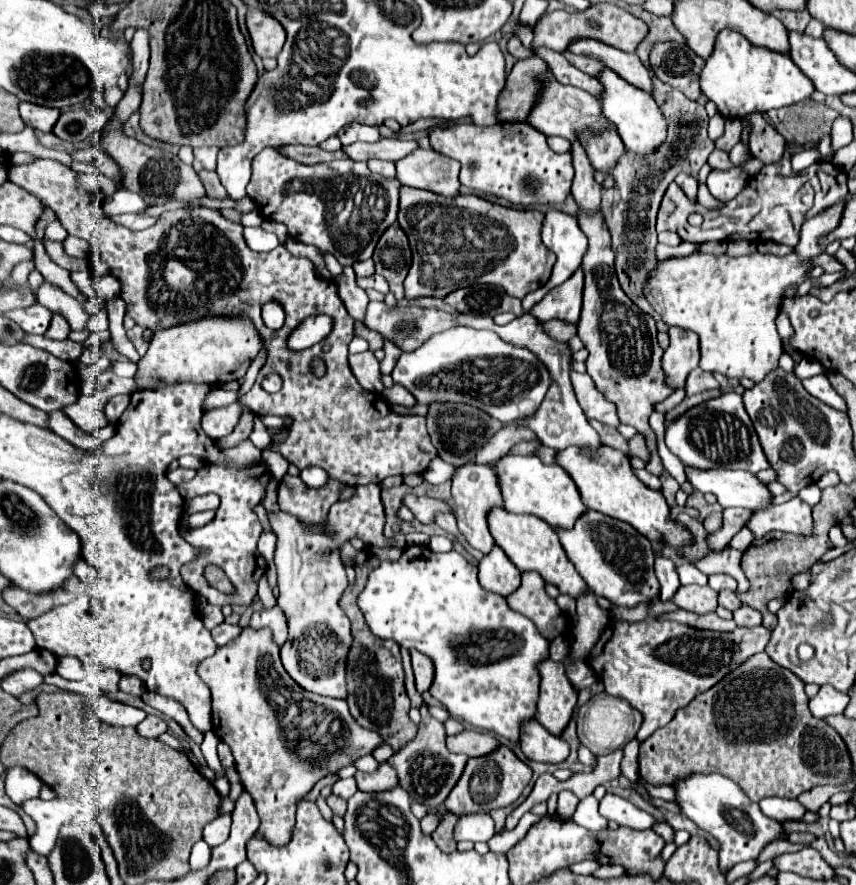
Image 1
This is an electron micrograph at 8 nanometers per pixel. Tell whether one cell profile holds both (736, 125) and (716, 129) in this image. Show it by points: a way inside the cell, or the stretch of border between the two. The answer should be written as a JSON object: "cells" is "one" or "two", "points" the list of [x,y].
{"cells":"two","points":[[715,141],[718,140],[719,137],[722,137],[724,135],[725,123],[727,119]]}

